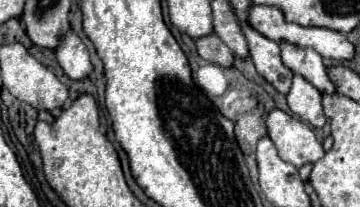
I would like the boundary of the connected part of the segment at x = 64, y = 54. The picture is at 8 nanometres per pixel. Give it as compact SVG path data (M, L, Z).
M68 33L62 37L62 41L56 49L56 59L58 59L60 67L64 69L64 73L76 81L88 77L94 69L86 47L76 33Z

